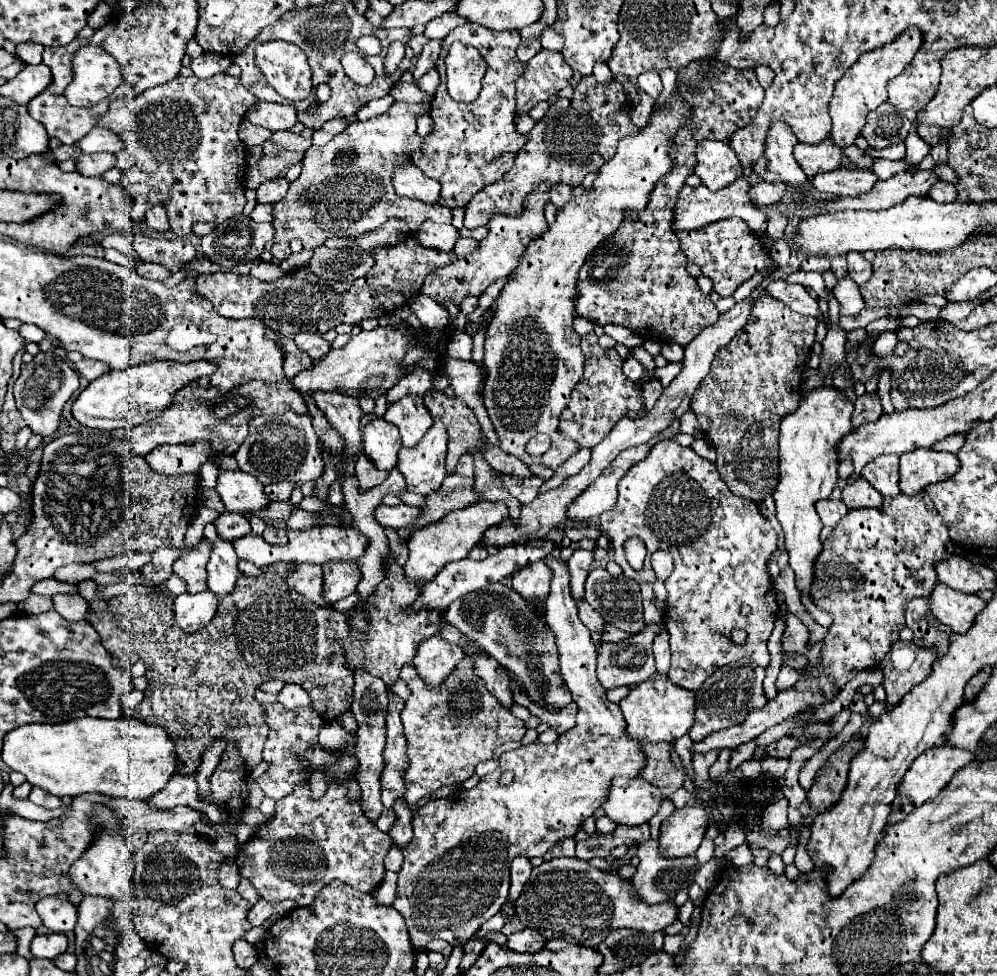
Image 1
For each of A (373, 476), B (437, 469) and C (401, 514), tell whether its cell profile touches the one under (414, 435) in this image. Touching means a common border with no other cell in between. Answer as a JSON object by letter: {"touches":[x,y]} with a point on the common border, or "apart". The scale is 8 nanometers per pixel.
{"A":"apart","B":{"touches":[421,437]},"C":"apart"}

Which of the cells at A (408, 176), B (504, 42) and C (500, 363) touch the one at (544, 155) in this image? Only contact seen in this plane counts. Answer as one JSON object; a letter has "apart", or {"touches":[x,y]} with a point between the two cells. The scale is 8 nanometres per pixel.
{"A":"apart","B":{"touches":[501,177]},"C":{"touches":[615,149]}}

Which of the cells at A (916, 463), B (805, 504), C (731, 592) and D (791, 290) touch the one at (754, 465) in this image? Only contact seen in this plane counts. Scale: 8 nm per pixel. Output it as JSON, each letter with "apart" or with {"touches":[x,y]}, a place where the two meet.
{"A":"apart","B":{"touches":[778,438]},"C":{"touches":[729,488]},"D":{"touches":[791,308]}}

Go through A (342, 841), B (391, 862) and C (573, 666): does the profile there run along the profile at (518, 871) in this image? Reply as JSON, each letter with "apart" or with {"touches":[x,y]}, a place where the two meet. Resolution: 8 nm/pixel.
{"A":"apart","B":"apart","C":{"touches":[510,872]}}

